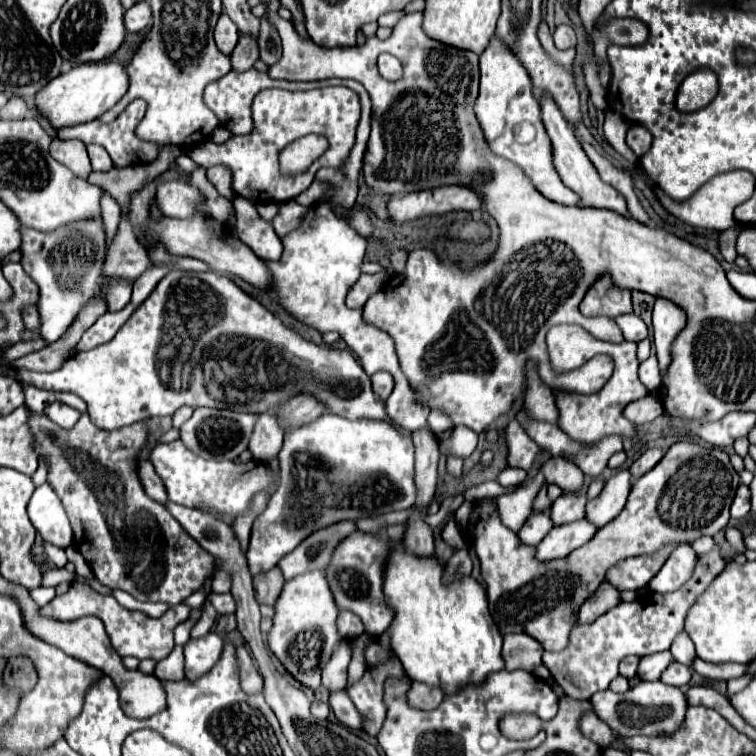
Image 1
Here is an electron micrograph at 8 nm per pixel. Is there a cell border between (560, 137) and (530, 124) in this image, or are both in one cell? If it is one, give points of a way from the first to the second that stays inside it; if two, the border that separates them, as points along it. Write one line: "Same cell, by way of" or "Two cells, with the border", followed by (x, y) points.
Two cells, with the border (538, 96), (541, 119), (553, 148), (553, 163), (556, 172), (570, 190), (580, 195), (581, 200), (578, 205)

